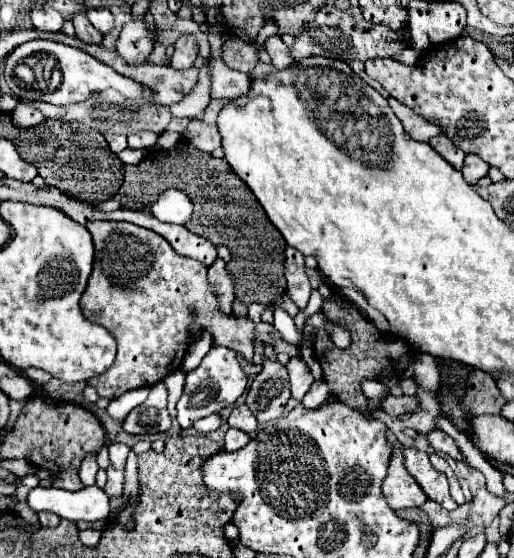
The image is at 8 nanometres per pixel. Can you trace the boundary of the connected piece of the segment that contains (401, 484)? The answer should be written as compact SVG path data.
M388 432L388 442L392 444L392 460L388 476L384 478L382 484L382 492L390 508L402 510L402 508L422 506L426 502L426 494L422 494L422 488L414 482L414 478L408 478L406 468L402 466L402 444L390 432Z

